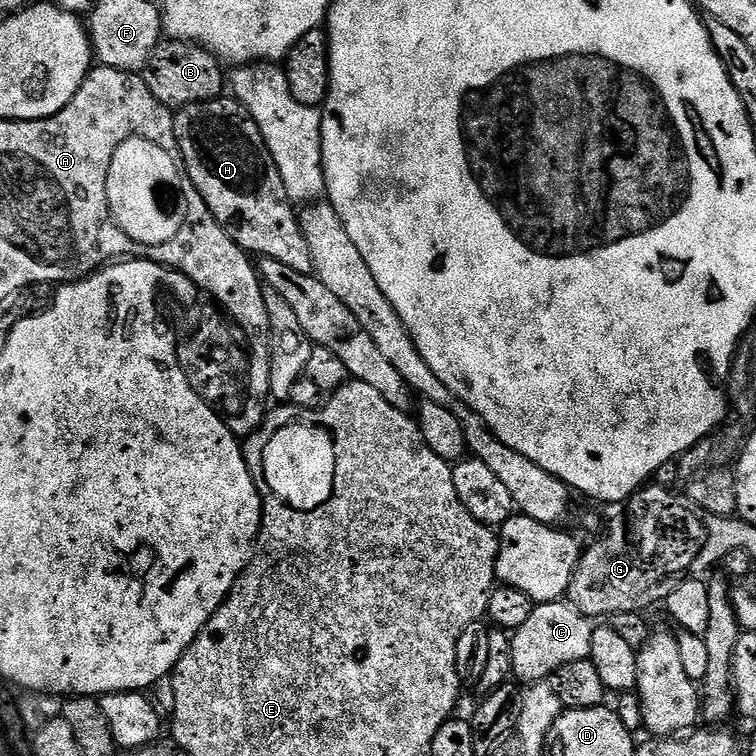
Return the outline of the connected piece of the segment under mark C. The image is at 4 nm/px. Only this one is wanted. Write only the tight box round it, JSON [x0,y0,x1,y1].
[511,600,594,682]

